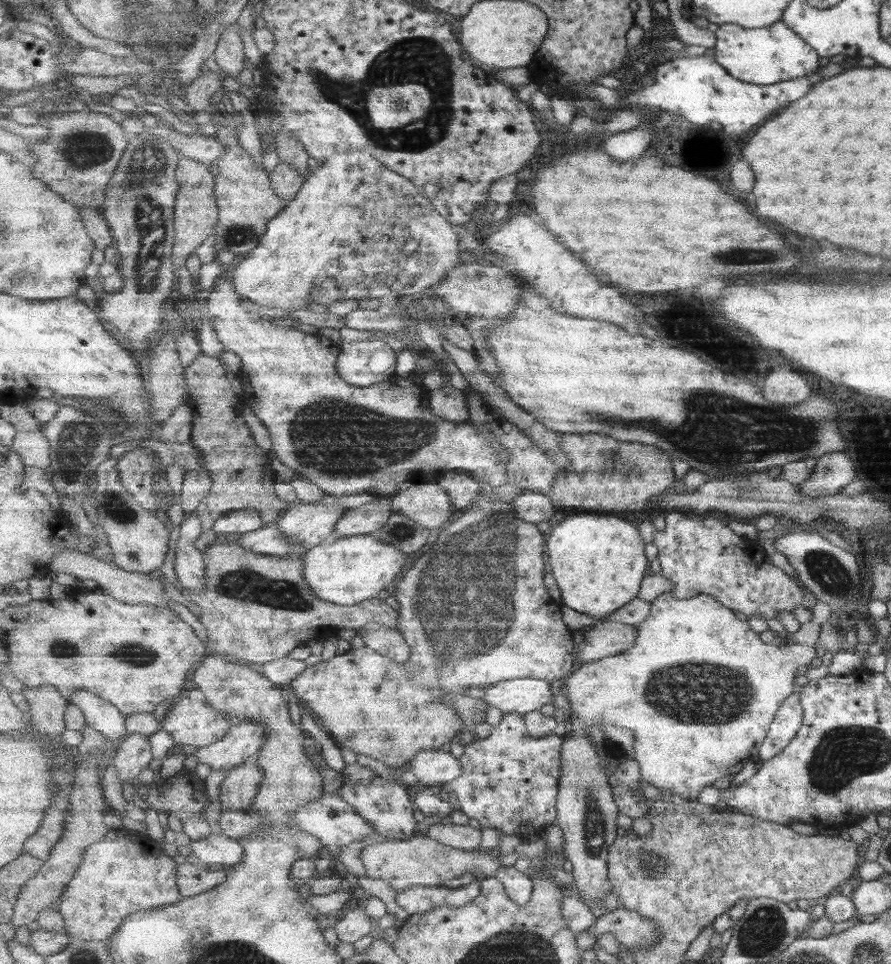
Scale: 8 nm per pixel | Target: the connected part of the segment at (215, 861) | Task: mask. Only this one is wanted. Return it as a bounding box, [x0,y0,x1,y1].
[190,832,246,866]

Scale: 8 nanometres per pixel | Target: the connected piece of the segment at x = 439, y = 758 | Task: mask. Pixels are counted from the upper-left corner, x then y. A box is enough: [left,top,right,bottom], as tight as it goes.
[411,750,465,786]

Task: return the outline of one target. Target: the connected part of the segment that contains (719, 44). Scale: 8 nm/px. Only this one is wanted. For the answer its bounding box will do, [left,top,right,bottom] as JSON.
[714,20,820,84]

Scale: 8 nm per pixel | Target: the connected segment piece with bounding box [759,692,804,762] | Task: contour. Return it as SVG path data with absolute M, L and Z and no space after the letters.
M795 692L786 701L782 702L768 734L760 745L759 758L762 762L774 758L784 750L792 738L802 727L804 720L803 707L800 704L799 694Z

